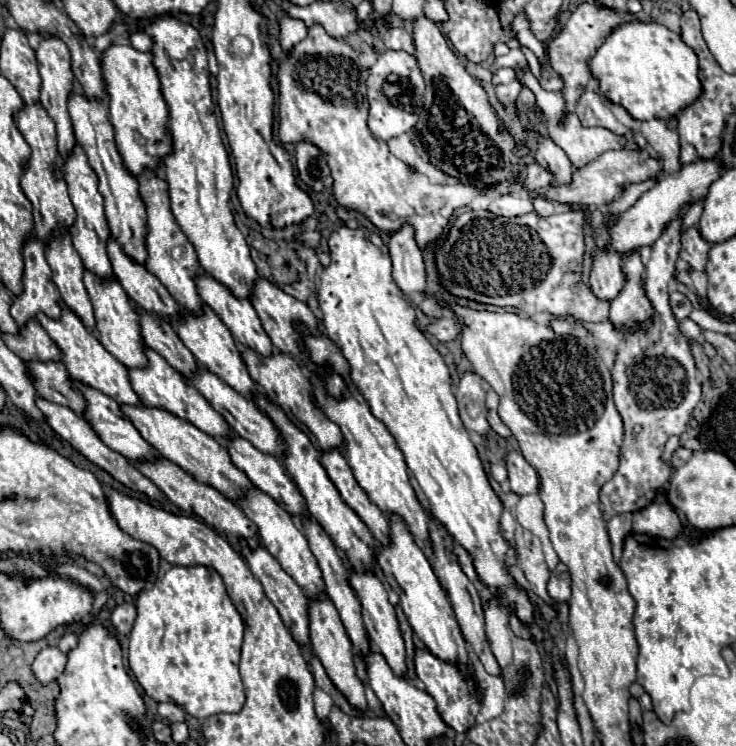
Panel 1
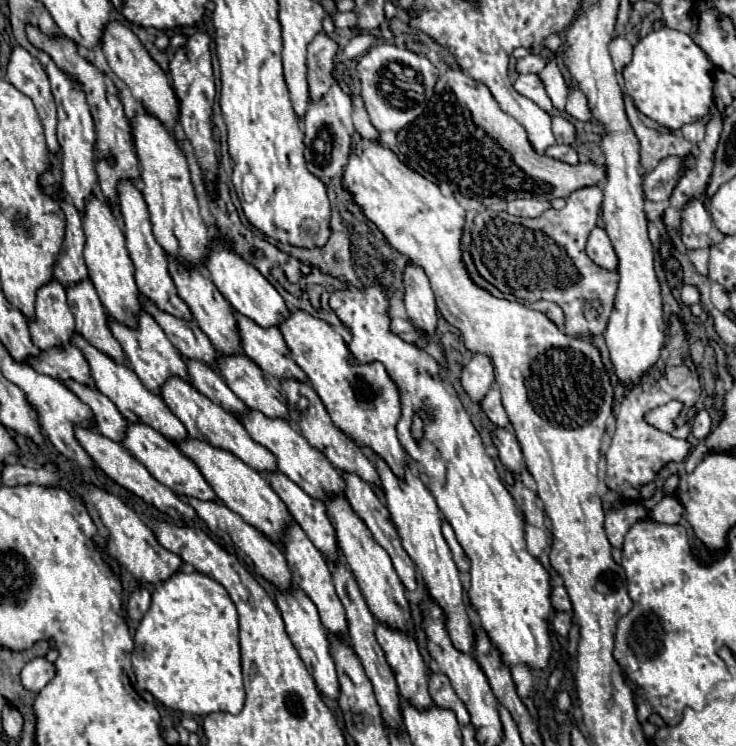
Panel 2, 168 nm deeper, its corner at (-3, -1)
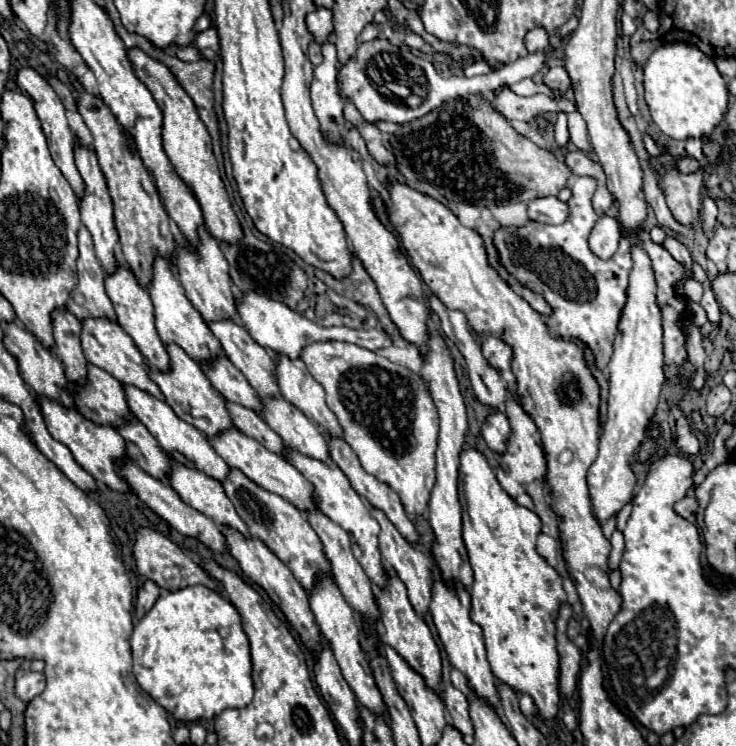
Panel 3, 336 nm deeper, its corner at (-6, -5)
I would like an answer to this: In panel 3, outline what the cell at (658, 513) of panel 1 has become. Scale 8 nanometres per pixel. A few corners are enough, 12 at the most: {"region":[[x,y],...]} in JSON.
{"region":[[695,497],[675,503],[675,513],[689,519],[697,511]]}

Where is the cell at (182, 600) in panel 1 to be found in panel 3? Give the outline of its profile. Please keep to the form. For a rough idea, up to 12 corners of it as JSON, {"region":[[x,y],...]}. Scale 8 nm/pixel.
{"region":[[163,591],[131,635],[139,687],[179,721],[253,699],[239,611]]}

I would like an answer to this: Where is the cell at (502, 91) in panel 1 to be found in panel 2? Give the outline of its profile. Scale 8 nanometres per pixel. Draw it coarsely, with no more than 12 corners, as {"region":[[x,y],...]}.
{"region":[[536,73],[520,75],[516,91],[554,115],[544,83]]}

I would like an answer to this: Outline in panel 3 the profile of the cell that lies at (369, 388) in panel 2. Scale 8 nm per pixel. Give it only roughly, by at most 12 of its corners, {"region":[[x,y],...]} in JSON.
{"region":[[301,351],[363,469],[425,515],[439,419],[419,375]]}

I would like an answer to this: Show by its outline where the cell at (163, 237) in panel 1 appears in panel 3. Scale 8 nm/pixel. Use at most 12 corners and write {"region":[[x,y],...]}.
{"region":[[233,319],[211,321],[227,359],[261,399],[279,395],[273,357]]}

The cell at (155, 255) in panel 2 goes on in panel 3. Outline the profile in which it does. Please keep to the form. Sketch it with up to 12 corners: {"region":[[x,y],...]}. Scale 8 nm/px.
{"region":[[155,255],[149,289],[163,343],[195,361],[223,355],[185,297],[167,257]]}

